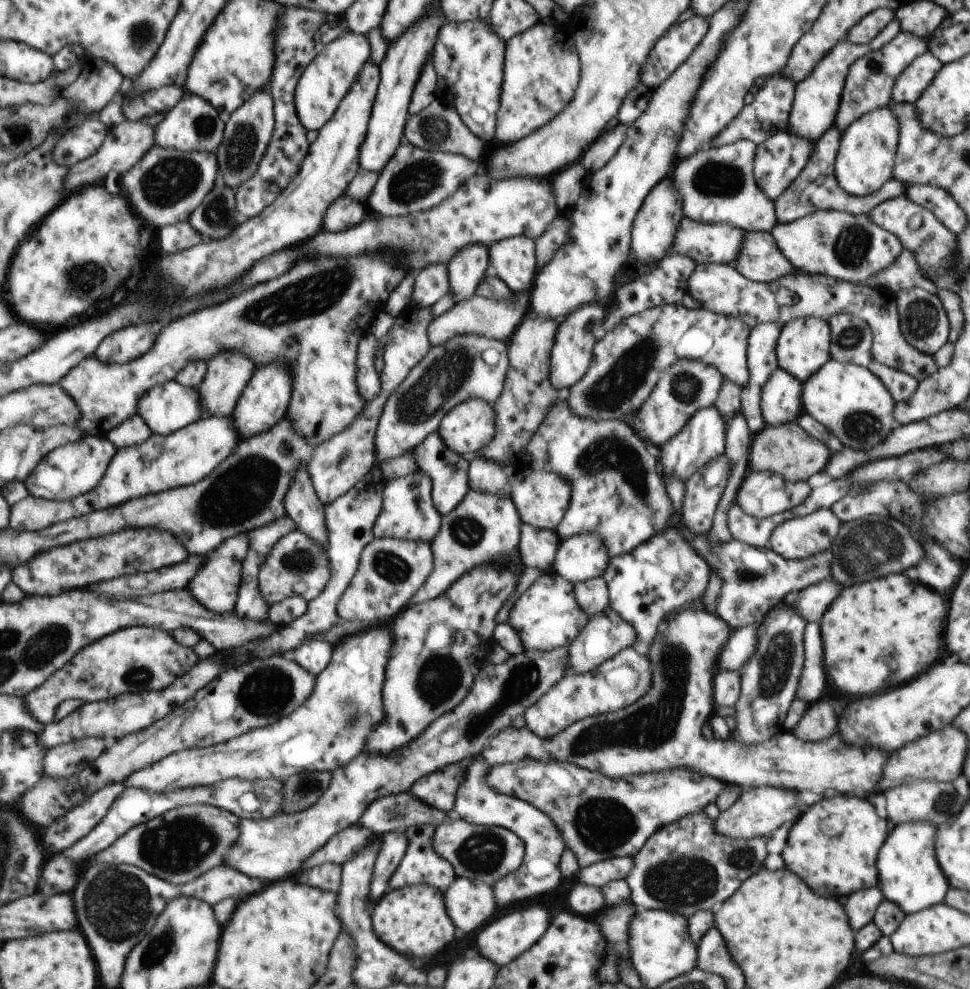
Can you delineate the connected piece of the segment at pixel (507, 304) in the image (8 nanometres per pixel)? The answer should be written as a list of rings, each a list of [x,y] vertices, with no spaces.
[[[475,294],[468,300],[460,300],[451,309],[436,317],[428,327],[428,340],[431,347],[446,344],[450,338],[460,334],[476,334],[488,340],[507,343],[524,320],[530,305],[528,294],[514,294],[512,300],[494,300]]]

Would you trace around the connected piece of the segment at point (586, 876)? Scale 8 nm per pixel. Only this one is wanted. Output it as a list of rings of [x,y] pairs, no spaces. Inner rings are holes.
[[[612,857],[602,862],[580,868],[577,877],[580,883],[602,888],[613,880],[626,880],[628,872],[632,870],[632,857]]]

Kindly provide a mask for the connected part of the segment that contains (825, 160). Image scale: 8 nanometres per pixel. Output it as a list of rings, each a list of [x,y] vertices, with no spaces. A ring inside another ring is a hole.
[[[832,125],[832,128],[826,130],[824,136],[818,142],[815,142],[812,156],[808,159],[806,166],[800,171],[794,182],[790,184],[790,188],[786,188],[786,192],[782,192],[782,196],[776,198],[776,202],[774,202],[777,222],[790,224],[790,222],[810,216],[810,214],[814,214],[818,210],[837,210],[855,215],[868,215],[881,202],[905,195],[906,186],[894,177],[890,178],[880,190],[866,196],[854,196],[844,192],[837,183],[834,172],[834,162],[836,162],[840,139],[840,130]]]

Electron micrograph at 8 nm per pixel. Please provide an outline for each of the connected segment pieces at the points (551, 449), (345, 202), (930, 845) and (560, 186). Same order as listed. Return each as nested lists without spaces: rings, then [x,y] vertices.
[[[564,400],[552,404],[544,422],[530,438],[526,454],[521,460],[525,461],[531,470],[545,469],[566,478],[572,486],[570,506],[555,530],[561,541],[582,532],[598,534],[608,550],[608,556],[620,556],[632,552],[636,546],[646,542],[654,534],[664,531],[674,514],[674,506],[666,492],[656,452],[633,431],[633,428],[618,420],[582,420],[582,416],[574,414]]]
[[[344,193],[330,204],[322,223],[323,230],[328,232],[350,230],[358,226],[358,222],[364,218],[364,210],[366,210],[366,202],[352,200]]]
[[[907,822],[896,825],[887,834],[878,852],[879,887],[886,900],[894,902],[905,915],[916,914],[944,903],[949,882],[936,860],[937,828],[929,822]]]
[[[574,162],[570,166],[566,166],[564,170],[560,170],[554,180],[552,180],[552,190],[554,190],[554,198],[556,198],[556,206],[558,210],[564,206],[570,206],[572,202],[578,200],[580,190],[582,190],[582,178],[584,178],[584,168],[580,162]]]

